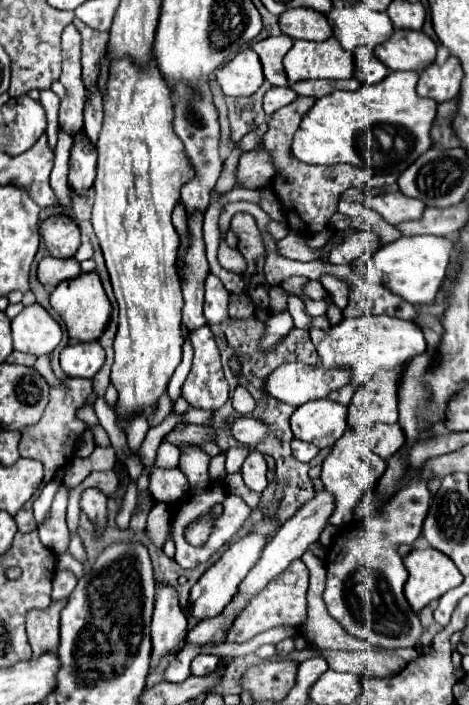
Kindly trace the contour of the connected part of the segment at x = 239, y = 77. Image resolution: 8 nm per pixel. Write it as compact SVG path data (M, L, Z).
M250 48L238 52L230 62L218 68L216 80L224 96L254 94L264 82L264 74L260 70L260 60L256 58L256 52Z

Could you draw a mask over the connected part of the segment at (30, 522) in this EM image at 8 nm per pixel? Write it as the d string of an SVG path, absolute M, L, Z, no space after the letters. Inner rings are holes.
M30 498L22 510L18 510L18 514L14 516L16 524L18 524L18 530L20 532L32 532L36 528L36 522L34 522L34 514L32 514L32 502L34 498Z

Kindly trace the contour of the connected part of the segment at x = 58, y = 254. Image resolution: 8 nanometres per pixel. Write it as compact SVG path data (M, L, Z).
M66 214L46 218L42 222L40 232L46 244L46 250L54 258L72 258L80 246L80 228Z

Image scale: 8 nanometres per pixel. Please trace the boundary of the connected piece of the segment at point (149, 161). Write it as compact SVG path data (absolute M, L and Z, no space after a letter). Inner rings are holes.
M124 56L110 64L110 76L106 82L106 94L102 96L104 122L96 142L98 164L94 180L94 208L92 226L100 242L114 294L120 306L118 334L114 340L114 366L112 384L118 390L116 416L122 426L138 414L148 412L152 404L158 402L166 390L176 366L182 360L182 334L180 334L180 310L182 294L180 280L176 274L176 256L180 238L172 226L172 210L180 198L180 186L192 176L192 168L184 156L184 144L174 136L172 118L172 92L166 86L154 60L146 64L136 64L132 58Z

